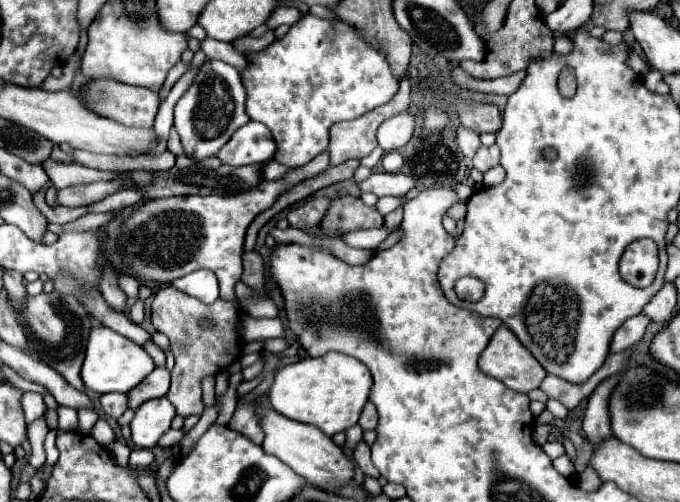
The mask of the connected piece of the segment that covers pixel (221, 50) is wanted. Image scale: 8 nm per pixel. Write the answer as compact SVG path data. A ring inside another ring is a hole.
M205 38L201 42L201 50L213 58L213 60L223 60L223 62L229 62L231 66L235 66L239 72L245 68L245 56L241 52L237 52L233 48L233 44L227 44L227 42L219 42L219 40L213 40L213 38Z

